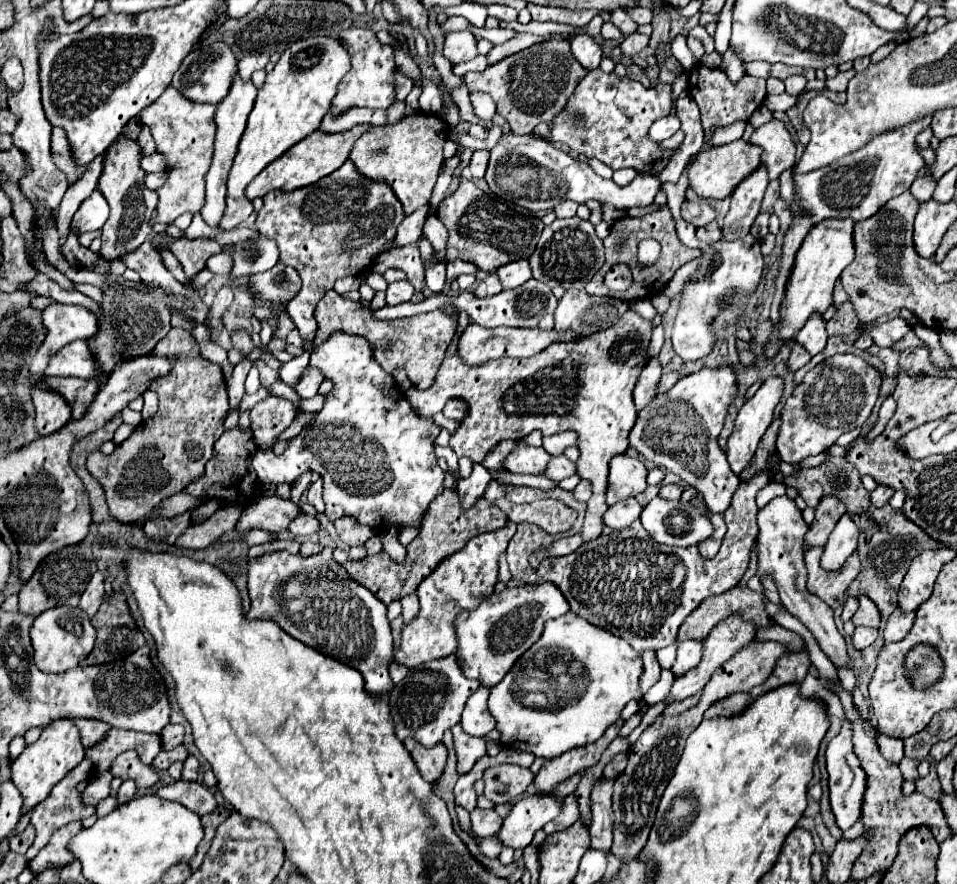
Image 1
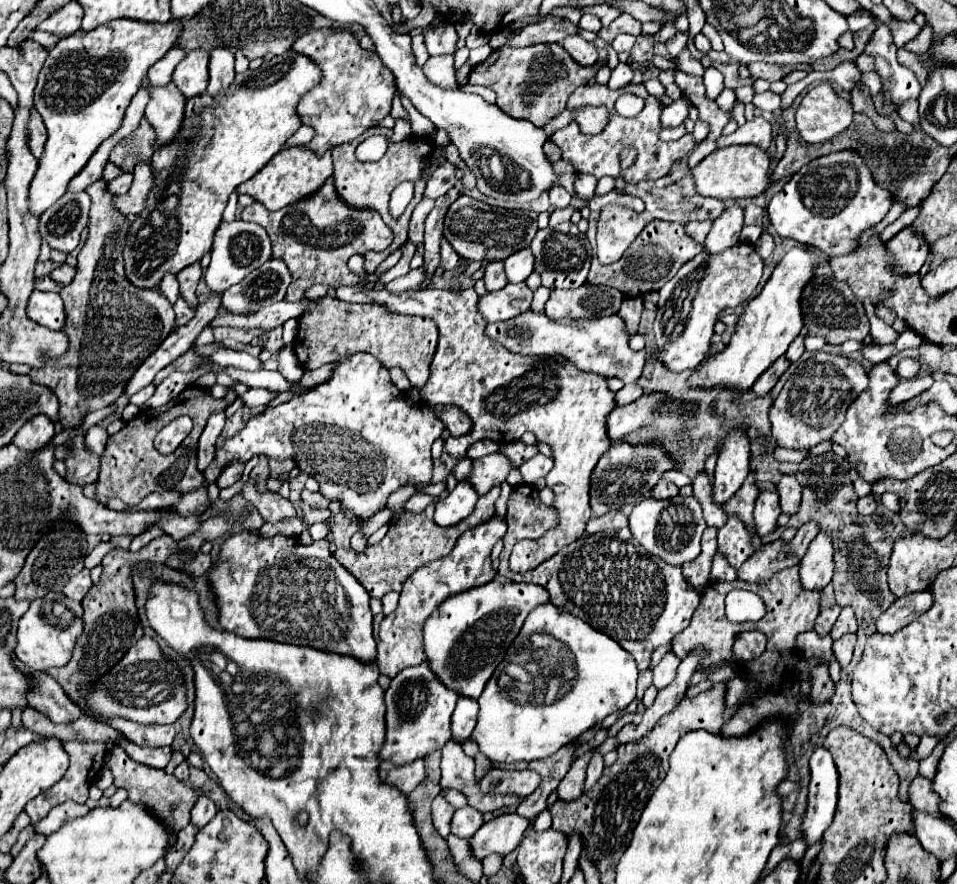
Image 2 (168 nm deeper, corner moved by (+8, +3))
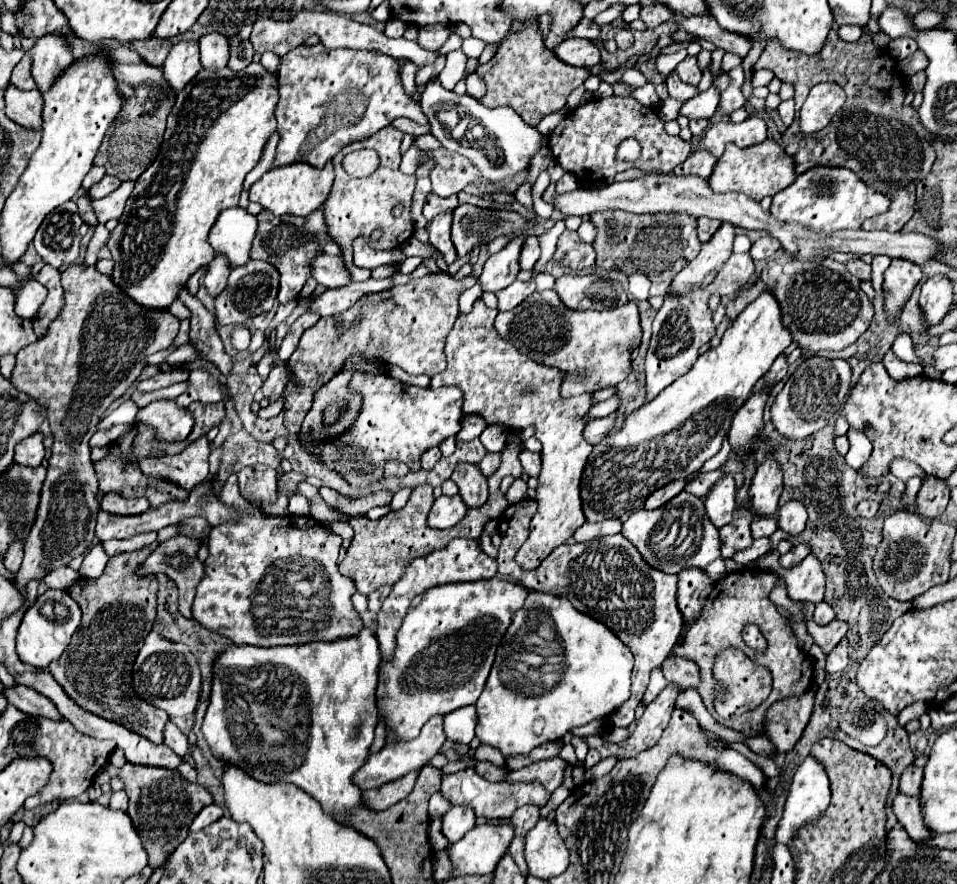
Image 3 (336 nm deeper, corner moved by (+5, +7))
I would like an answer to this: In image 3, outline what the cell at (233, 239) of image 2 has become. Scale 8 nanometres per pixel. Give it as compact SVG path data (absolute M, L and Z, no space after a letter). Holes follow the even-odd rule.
M240 206L222 210L210 230L210 244L214 250L228 256L232 268L242 266L250 260L256 226L256 216L248 214Z

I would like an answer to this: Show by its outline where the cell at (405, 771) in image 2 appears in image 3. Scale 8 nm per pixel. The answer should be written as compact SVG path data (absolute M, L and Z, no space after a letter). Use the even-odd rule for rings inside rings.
M410 772L394 782L388 782L380 788L374 788L374 790L366 790L364 792L364 806L374 810L374 812L382 812L386 808L390 808L392 804L400 802L402 798L406 798L410 794L410 790L414 788L414 782L418 778L418 772Z

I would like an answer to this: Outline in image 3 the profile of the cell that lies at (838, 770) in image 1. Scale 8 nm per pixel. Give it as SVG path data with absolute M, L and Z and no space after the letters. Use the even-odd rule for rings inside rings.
M808 756L808 758L798 766L798 770L796 770L792 782L790 782L788 798L786 798L786 804L784 804L784 814L782 814L782 818L780 818L778 826L776 826L774 840L776 840L778 844L790 844L790 840L794 838L794 832L796 832L802 824L808 824L808 822L818 820L818 818L826 812L828 804L830 804L830 782L828 782L828 778L826 778L826 770L822 768L822 764L818 764L814 758Z

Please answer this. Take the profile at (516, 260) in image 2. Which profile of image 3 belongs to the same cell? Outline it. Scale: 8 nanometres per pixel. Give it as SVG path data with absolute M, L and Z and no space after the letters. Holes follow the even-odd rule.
M528 236L528 240L524 242L524 248L522 248L520 268L522 270L532 270L532 266L538 262L538 258L540 258L540 242L538 242L538 236Z

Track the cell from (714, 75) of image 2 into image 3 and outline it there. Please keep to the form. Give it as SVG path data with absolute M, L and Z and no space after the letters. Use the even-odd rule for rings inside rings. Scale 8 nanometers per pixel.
M710 86L706 92L690 98L690 100L682 106L680 114L686 116L688 120L692 120L692 118L706 118L706 120L708 120L708 118L712 118L712 116L716 114L718 102L720 102L720 94L716 92L714 86Z

